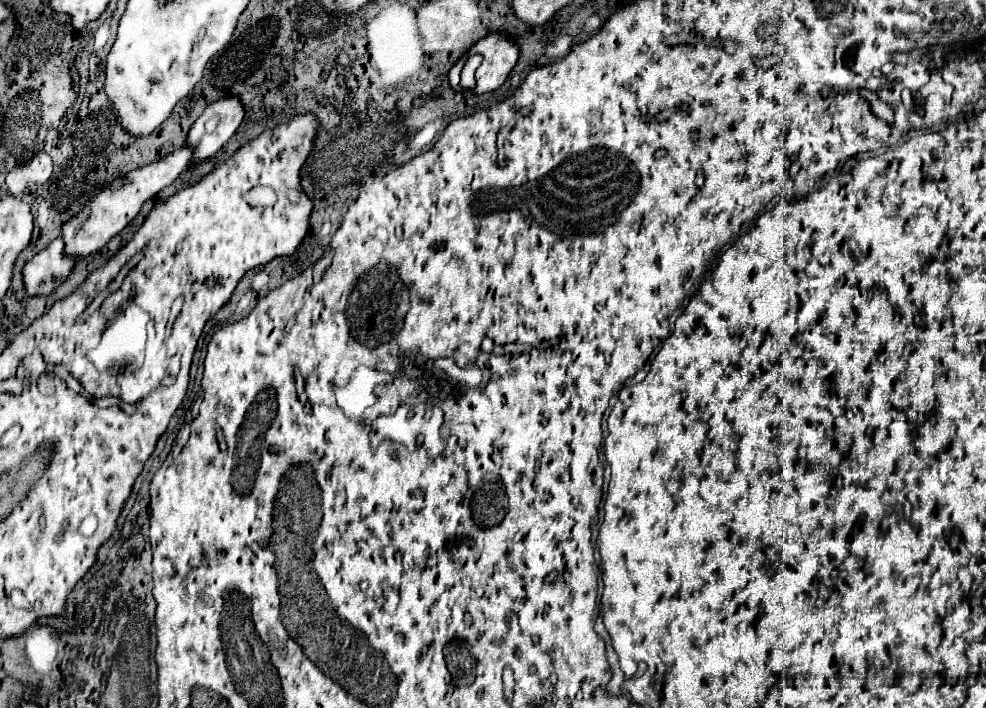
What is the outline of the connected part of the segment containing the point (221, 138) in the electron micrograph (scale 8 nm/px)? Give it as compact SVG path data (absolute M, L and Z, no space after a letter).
M220 98L208 104L186 138L186 142L194 148L192 162L212 158L232 138L242 118L244 106L240 98Z

